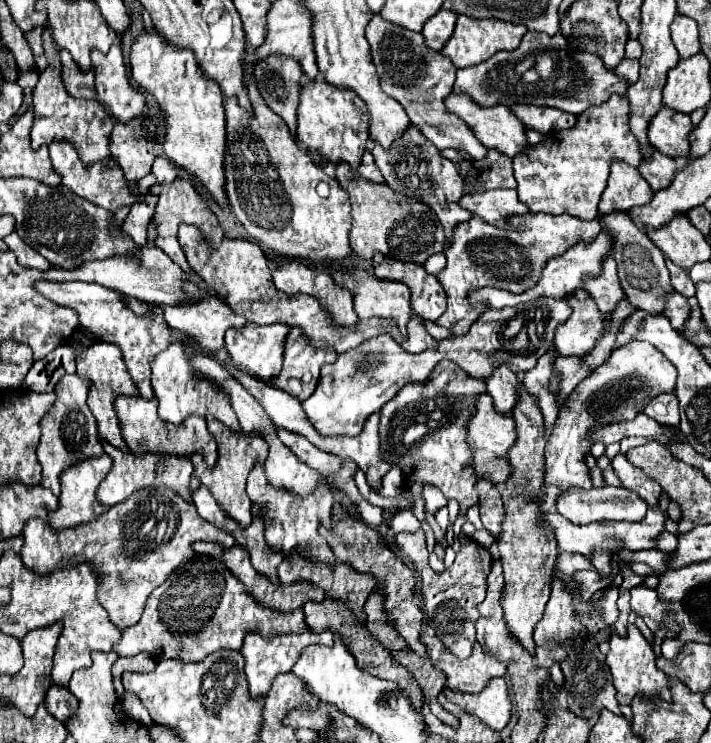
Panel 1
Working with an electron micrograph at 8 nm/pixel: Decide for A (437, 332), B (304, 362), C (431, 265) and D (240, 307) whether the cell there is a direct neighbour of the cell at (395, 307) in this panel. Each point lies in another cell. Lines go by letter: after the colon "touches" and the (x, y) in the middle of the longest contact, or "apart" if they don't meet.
A: apart
B: apart
C: apart
D: touches (394, 323)

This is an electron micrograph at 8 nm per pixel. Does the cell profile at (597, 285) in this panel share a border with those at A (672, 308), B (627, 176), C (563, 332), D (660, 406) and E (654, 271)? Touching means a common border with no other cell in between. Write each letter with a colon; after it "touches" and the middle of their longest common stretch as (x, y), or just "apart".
A: apart
B: apart
C: touches (597, 307)
D: apart
E: touches (617, 274)

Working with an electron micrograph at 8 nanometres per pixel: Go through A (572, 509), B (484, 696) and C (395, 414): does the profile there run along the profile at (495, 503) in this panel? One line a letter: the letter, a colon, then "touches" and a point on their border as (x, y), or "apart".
A: apart
B: apart
C: touches (476, 491)

